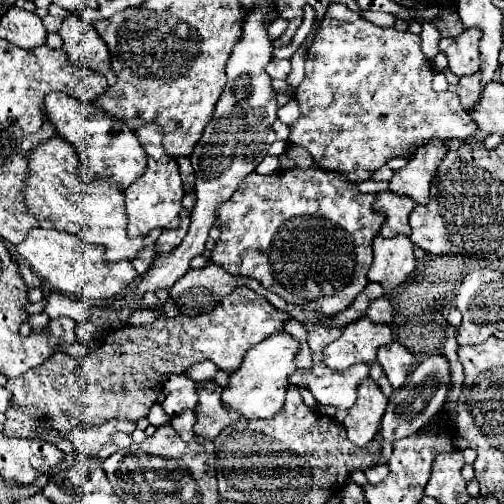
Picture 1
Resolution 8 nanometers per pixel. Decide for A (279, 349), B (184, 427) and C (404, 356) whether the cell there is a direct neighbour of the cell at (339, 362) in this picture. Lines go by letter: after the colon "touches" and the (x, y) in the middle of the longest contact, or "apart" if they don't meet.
A: apart
B: apart
C: touches (380, 347)

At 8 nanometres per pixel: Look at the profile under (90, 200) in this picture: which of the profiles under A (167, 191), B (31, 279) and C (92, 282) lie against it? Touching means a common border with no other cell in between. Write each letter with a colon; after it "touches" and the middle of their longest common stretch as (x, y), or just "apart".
A: touches (126, 218)
B: apart
C: touches (86, 242)

